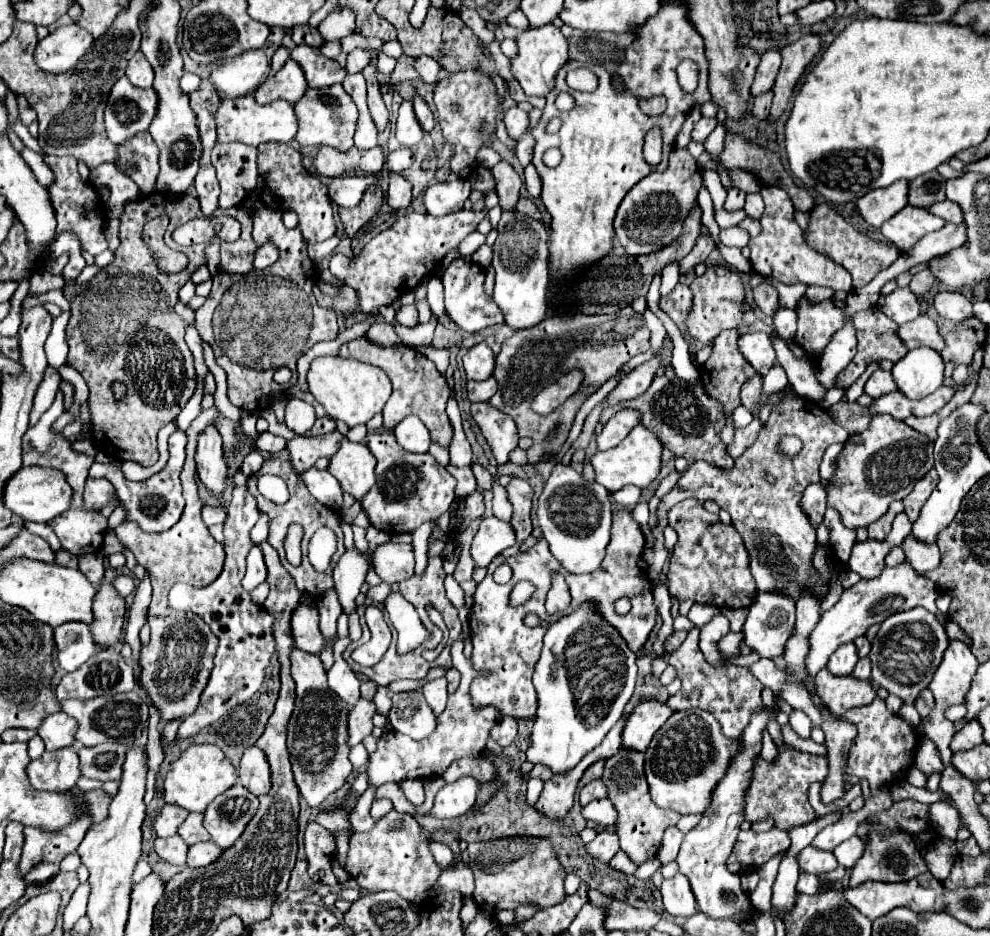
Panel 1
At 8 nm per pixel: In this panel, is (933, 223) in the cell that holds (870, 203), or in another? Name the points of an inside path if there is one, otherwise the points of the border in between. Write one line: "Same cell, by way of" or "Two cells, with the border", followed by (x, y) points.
Two cells, with the border (880, 229), (891, 216), (894, 216), (899, 210), (908, 205)

